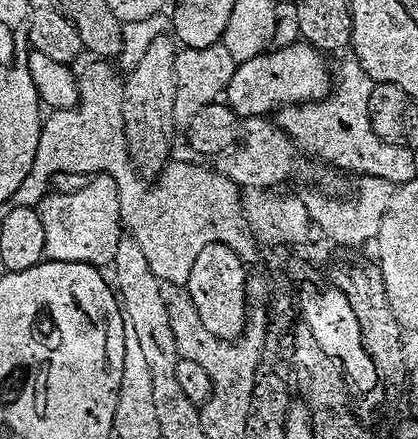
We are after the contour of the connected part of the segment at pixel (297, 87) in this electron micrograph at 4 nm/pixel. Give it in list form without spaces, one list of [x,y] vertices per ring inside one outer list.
[[[305,42],[288,44],[277,52],[265,50],[248,61],[237,63],[228,83],[226,102],[236,111],[237,117],[268,116],[287,104],[304,104],[308,100],[323,100],[334,79],[325,53]]]

